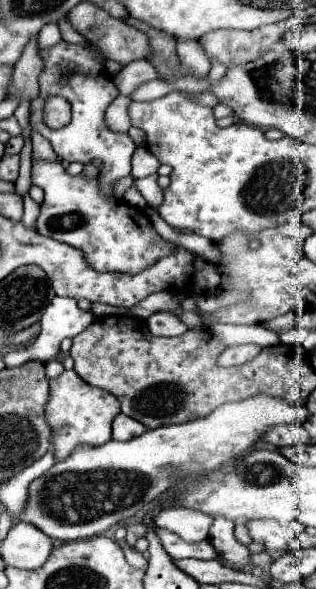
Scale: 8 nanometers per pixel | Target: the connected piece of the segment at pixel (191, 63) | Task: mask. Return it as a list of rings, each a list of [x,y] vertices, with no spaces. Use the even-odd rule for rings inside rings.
[[[189,40],[189,42],[179,42],[177,44],[177,54],[181,58],[181,64],[187,66],[193,74],[197,76],[207,76],[211,70],[211,62],[209,58],[205,58],[205,52],[201,52],[201,46],[197,40]]]

